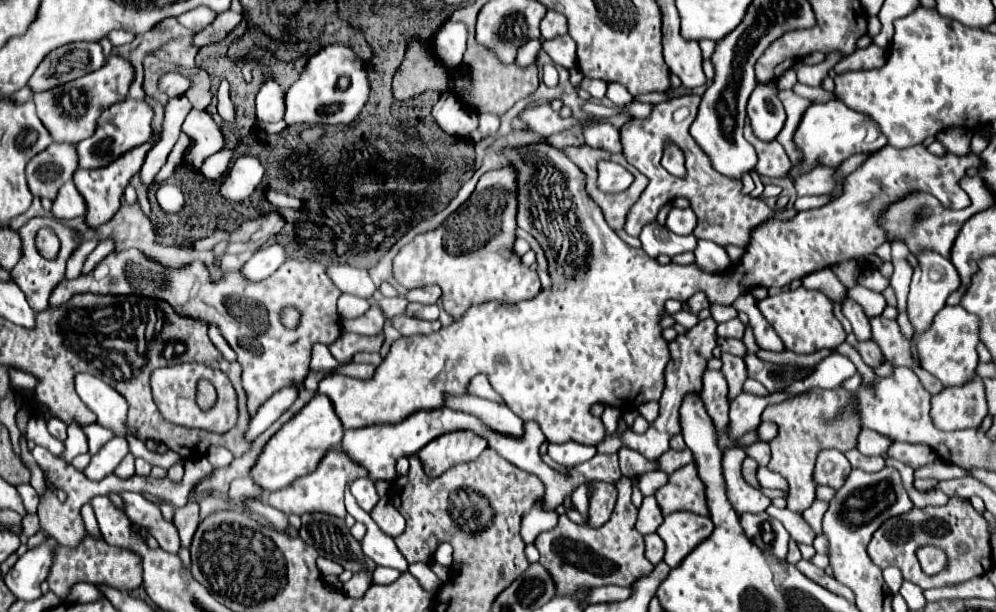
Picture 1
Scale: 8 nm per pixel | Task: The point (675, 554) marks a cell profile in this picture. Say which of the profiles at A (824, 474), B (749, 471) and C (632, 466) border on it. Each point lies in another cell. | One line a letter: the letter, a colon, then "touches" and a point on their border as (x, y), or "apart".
A: apart
B: apart
C: apart

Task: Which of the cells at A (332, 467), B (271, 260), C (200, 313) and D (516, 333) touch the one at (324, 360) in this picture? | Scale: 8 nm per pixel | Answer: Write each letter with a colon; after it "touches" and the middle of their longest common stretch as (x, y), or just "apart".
A: apart
B: apart
C: touches (310, 360)
D: touches (323, 379)

